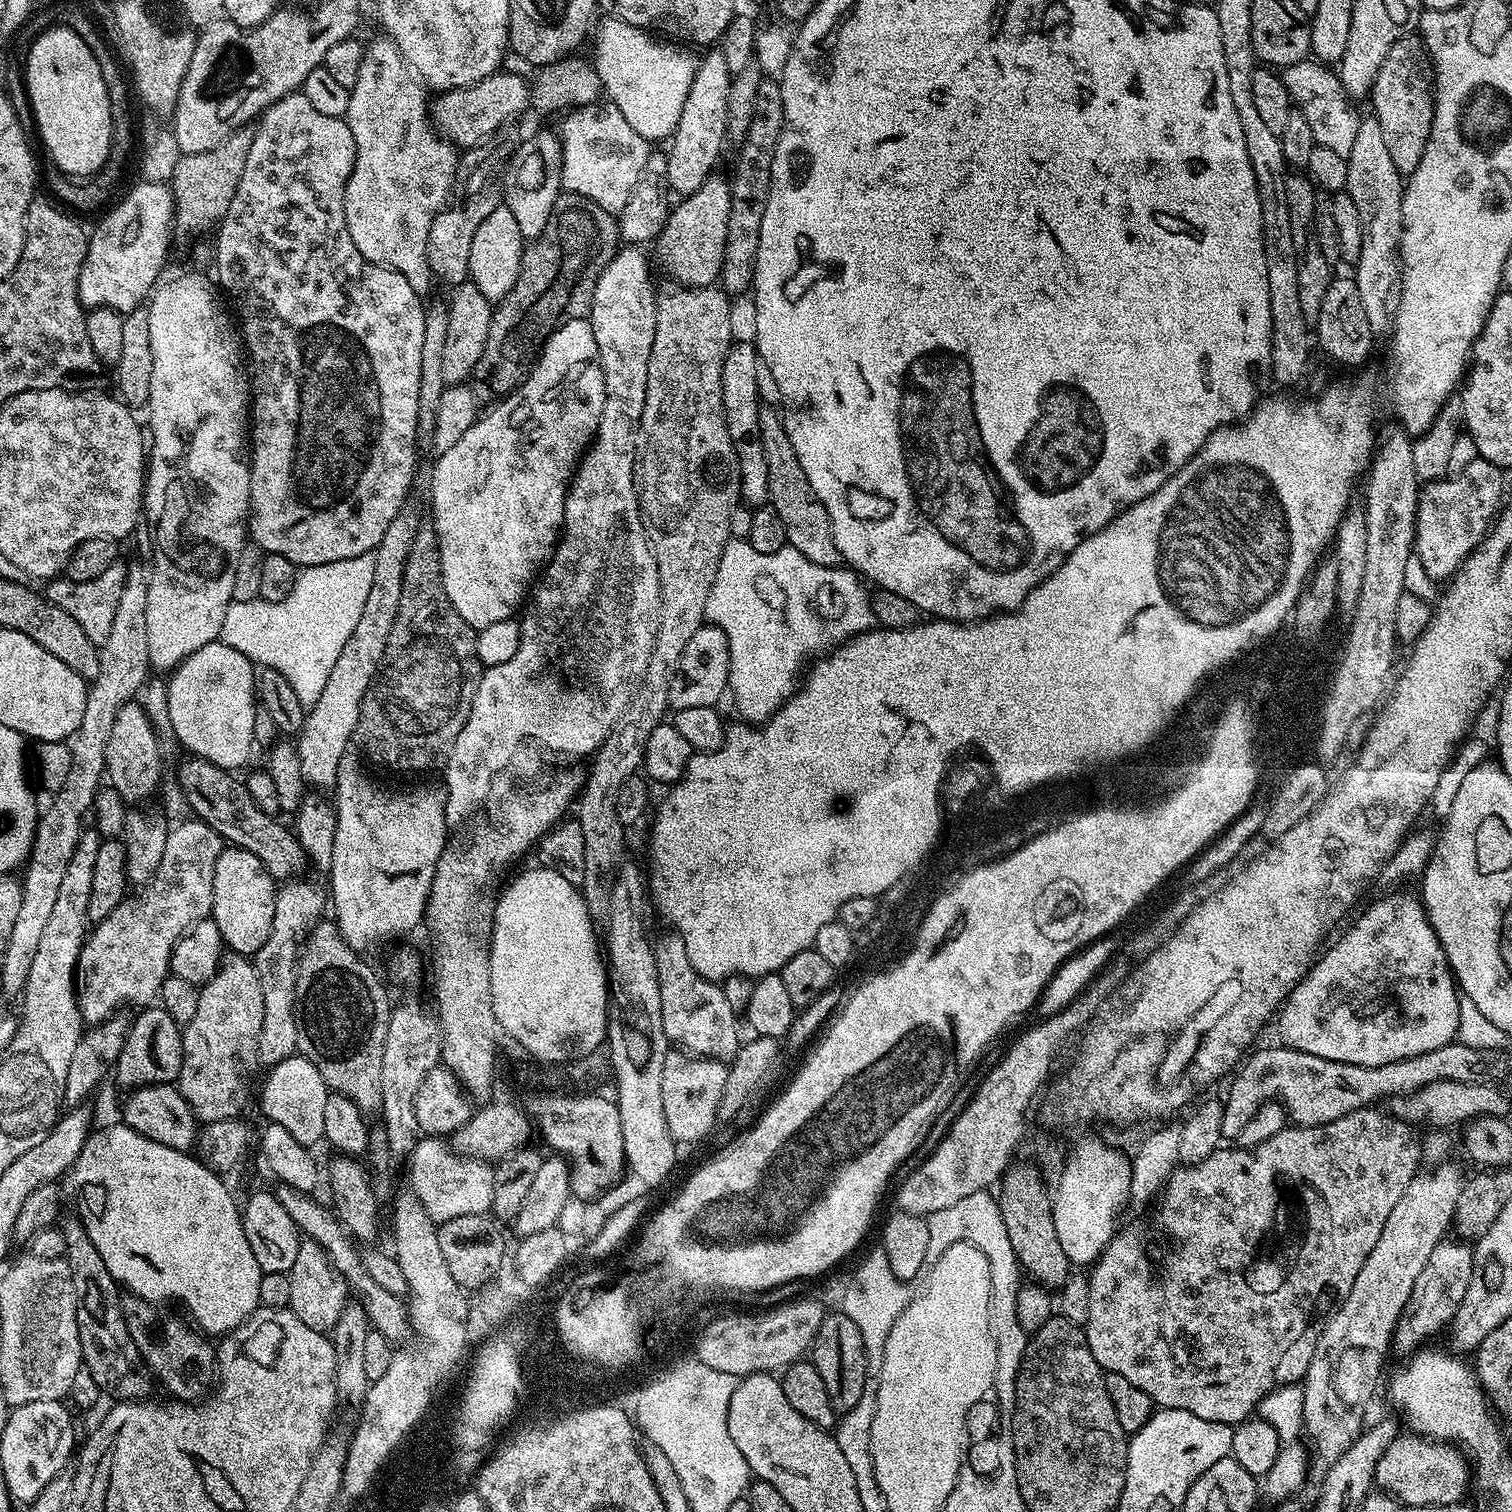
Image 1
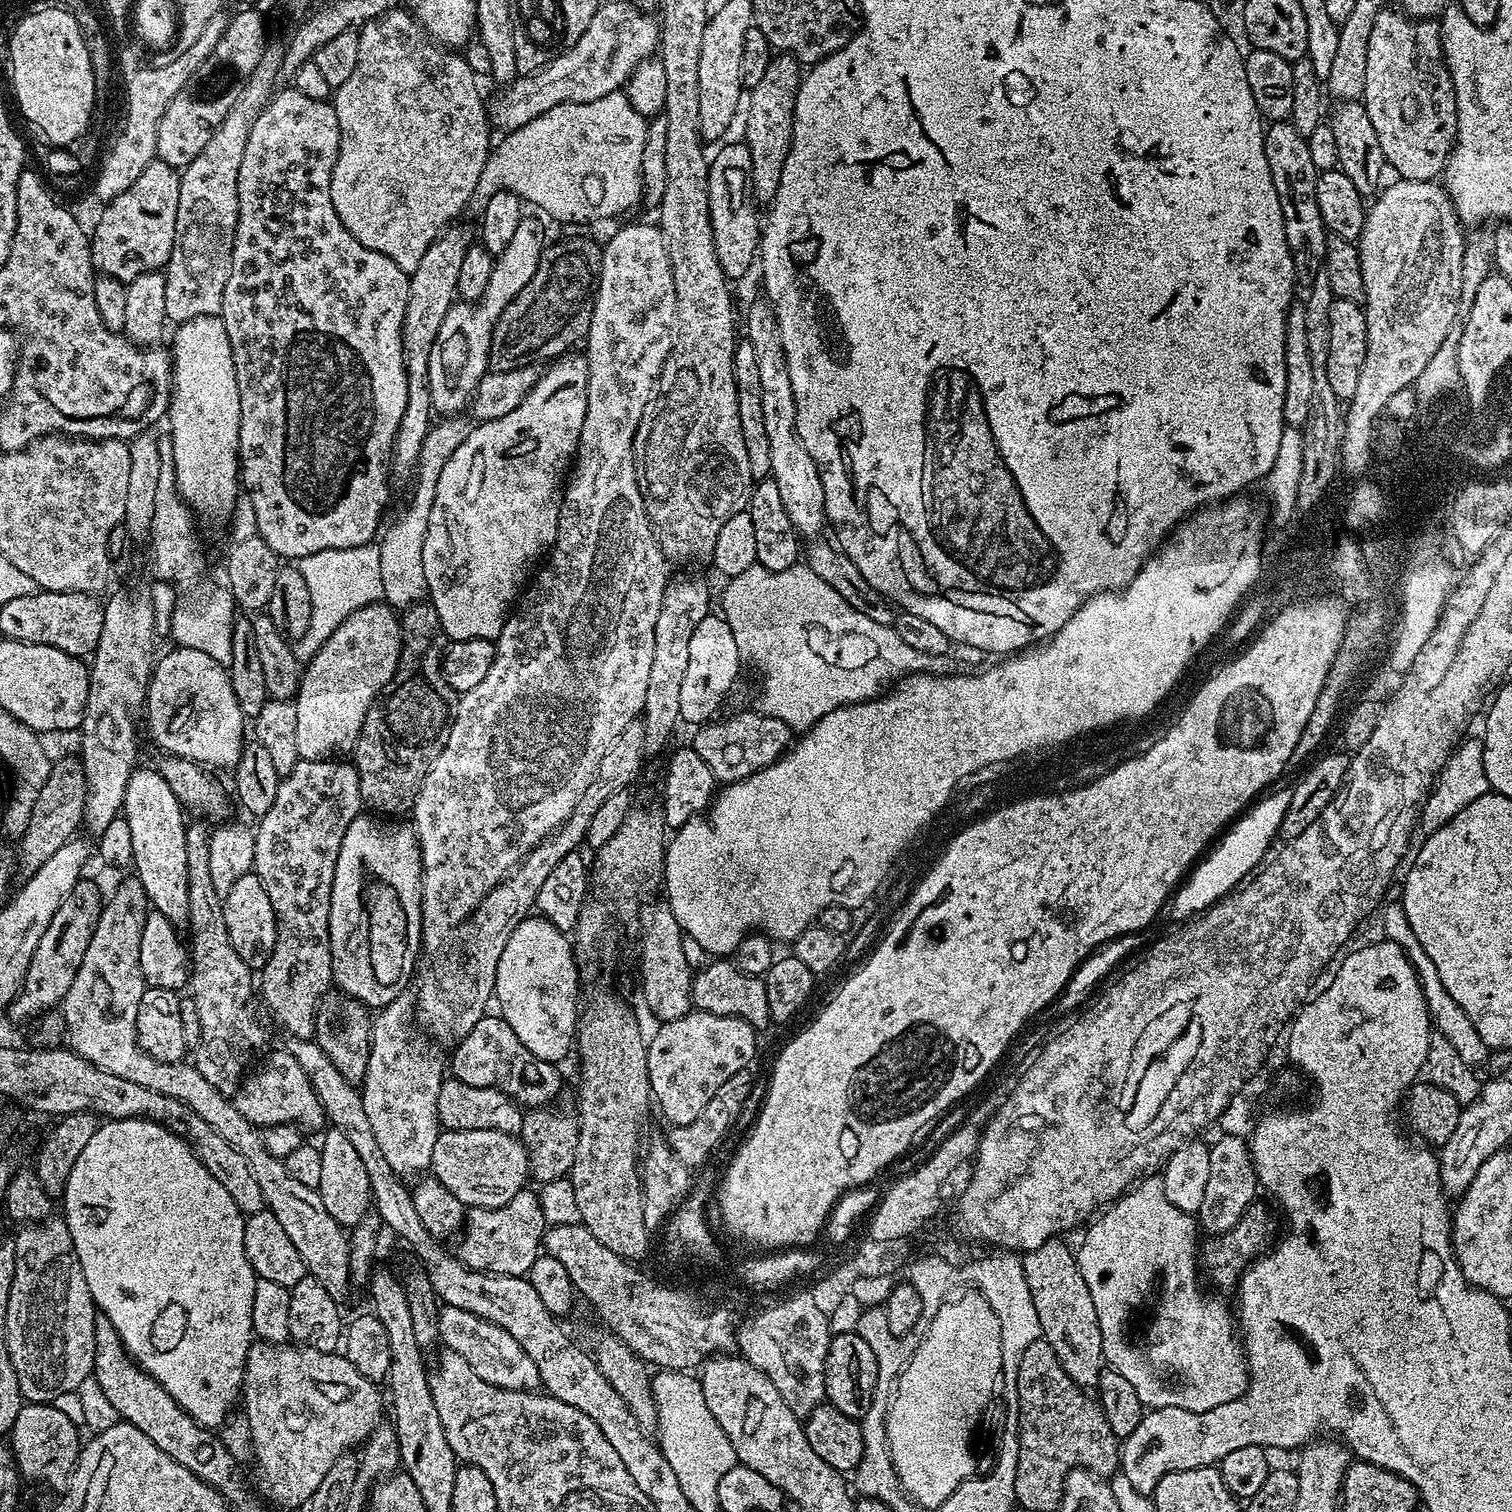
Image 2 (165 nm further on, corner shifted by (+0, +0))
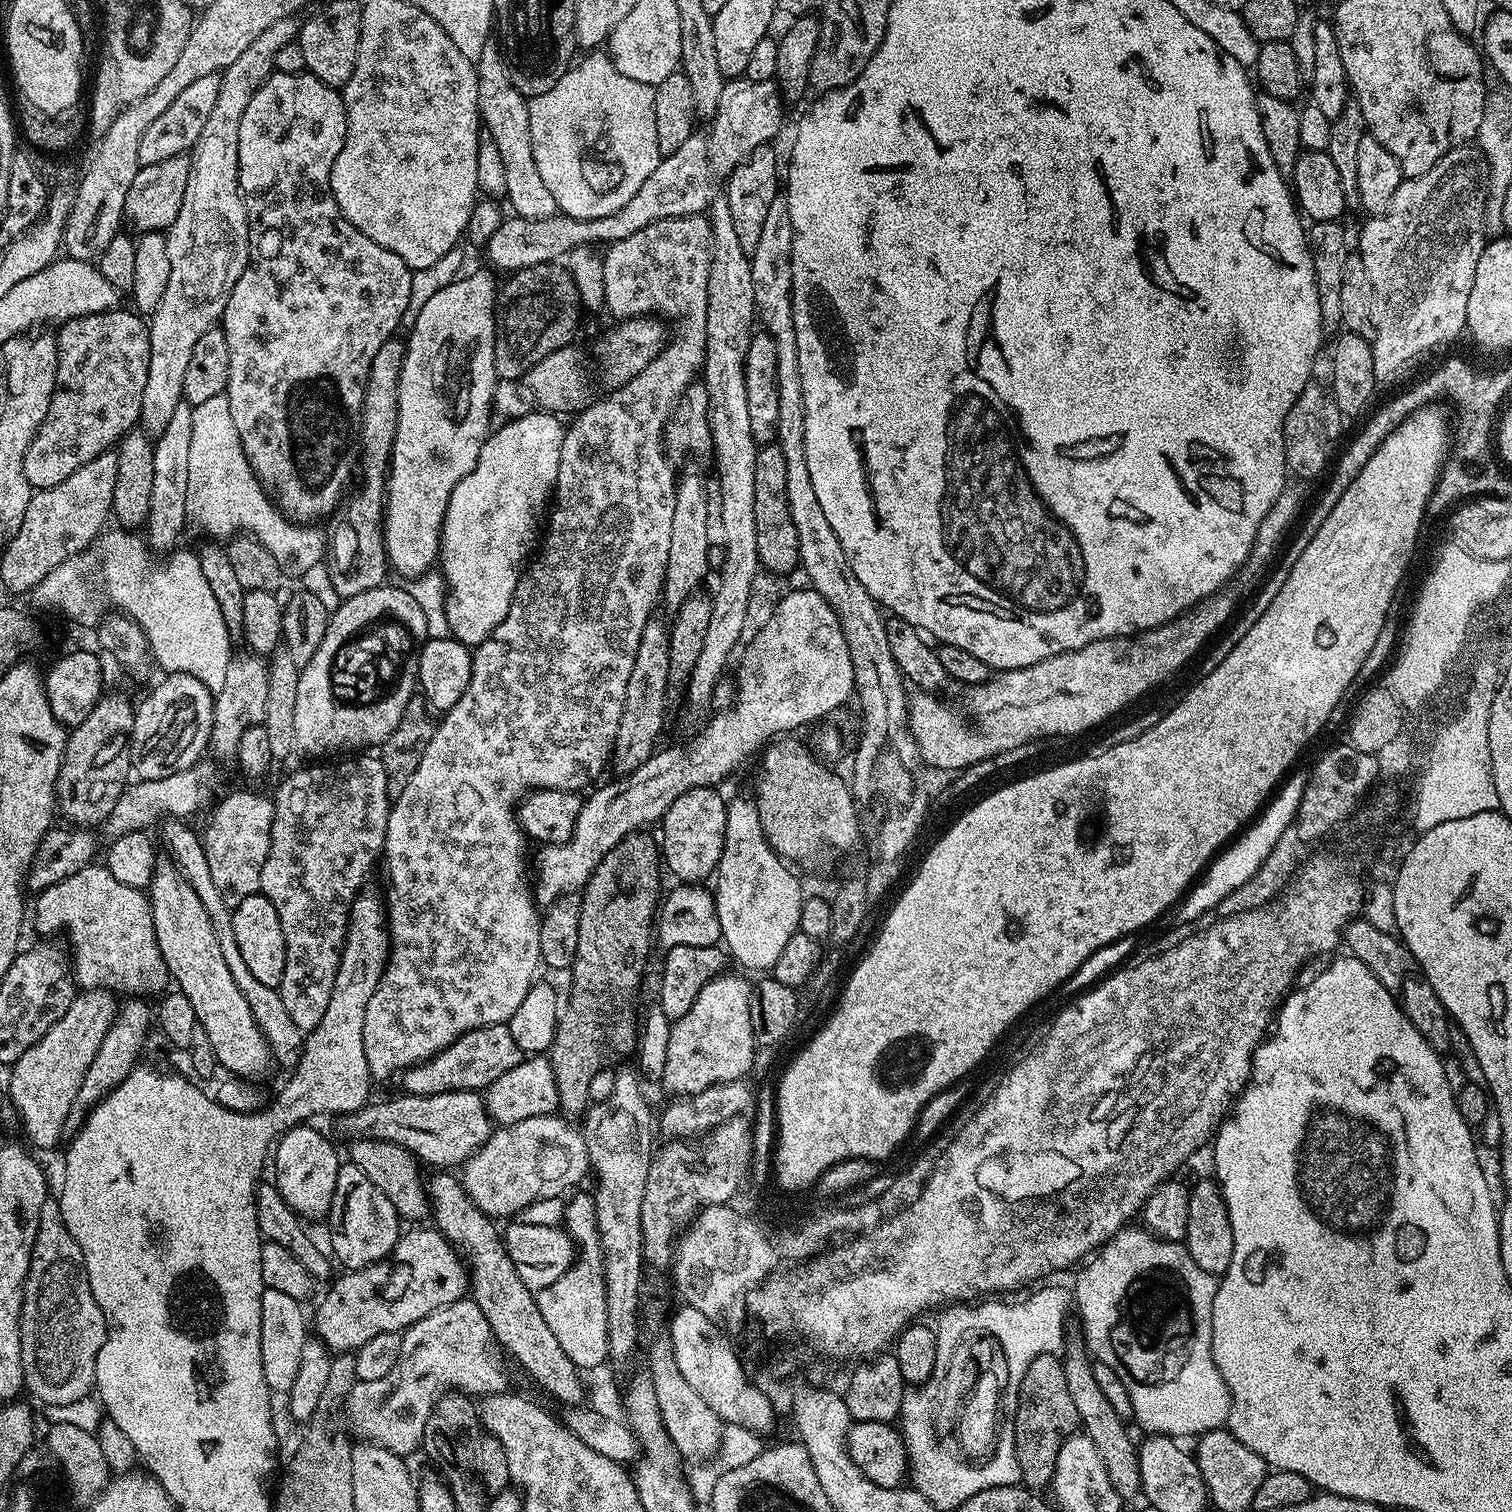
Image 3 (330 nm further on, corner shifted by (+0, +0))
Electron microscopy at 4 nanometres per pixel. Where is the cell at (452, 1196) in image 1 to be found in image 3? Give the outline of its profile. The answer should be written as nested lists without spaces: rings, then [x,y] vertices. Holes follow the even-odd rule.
[[[560,1114],[526,1118],[526,1122],[514,1122],[499,1127],[493,1131],[492,1136],[480,1147],[479,1152],[472,1155],[462,1165],[462,1183],[468,1192],[468,1197],[493,1218],[499,1216],[512,1216],[523,1213],[536,1200],[545,1200],[555,1196],[563,1197],[564,1192],[571,1193],[577,1187],[576,1183],[590,1172],[588,1151],[584,1141],[583,1131],[576,1128],[571,1119]]]

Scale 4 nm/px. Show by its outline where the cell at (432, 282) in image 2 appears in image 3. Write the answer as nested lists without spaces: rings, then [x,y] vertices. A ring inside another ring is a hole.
[[[393,338],[382,342],[382,346],[378,350],[378,354],[374,354],[374,362],[370,362],[370,374],[368,375],[368,381],[364,387],[364,406],[360,410],[360,415],[358,417],[358,432],[360,428],[360,460],[358,456],[358,468],[364,471],[364,481],[360,484],[360,489],[356,492],[356,497],[351,500],[351,498],[345,499],[341,503],[340,507],[336,509],[334,515],[331,517],[330,523],[332,523],[332,533],[331,530],[326,536],[326,552],[330,557],[332,556],[332,564],[327,565],[328,573],[330,574],[330,582],[334,582],[334,590],[339,594],[341,598],[347,598],[353,596],[354,594],[362,594],[366,590],[374,590],[375,588],[385,587],[386,581],[384,580],[387,576],[390,576],[390,565],[388,562],[388,551],[384,545],[384,489],[386,487],[386,481],[388,479],[388,457],[392,455],[392,439],[396,433],[396,423],[398,422],[398,378],[402,374],[402,362],[404,361],[404,350],[406,344],[403,339]]]

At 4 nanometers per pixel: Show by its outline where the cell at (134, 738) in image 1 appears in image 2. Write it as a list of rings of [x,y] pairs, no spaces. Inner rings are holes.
[[[137,767],[126,782],[126,798],[122,819],[130,826],[134,854],[131,867],[136,868],[135,877],[140,879],[149,905],[177,926],[188,923],[190,894],[188,893],[188,871],[186,870],[186,813],[174,798],[174,790],[155,767]]]

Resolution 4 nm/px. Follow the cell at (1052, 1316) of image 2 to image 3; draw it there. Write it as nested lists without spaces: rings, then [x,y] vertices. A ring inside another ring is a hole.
[[[1069,1339],[1062,1353],[1062,1361],[1065,1370],[1067,1389],[1070,1390],[1071,1401],[1080,1419],[1079,1427],[1083,1435],[1094,1442],[1102,1463],[1106,1465],[1106,1475],[1110,1477],[1110,1483],[1114,1490],[1118,1490],[1121,1501],[1128,1502],[1135,1496],[1141,1495],[1140,1487],[1140,1454],[1137,1445],[1132,1444],[1132,1436],[1128,1433],[1129,1425],[1120,1420],[1117,1412],[1110,1406],[1109,1399],[1102,1394],[1097,1379],[1094,1378],[1093,1361],[1083,1339]]]

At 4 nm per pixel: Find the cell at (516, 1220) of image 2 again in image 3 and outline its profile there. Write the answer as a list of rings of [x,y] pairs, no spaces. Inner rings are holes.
[[[435,1227],[417,1228],[420,1228],[417,1232],[405,1231],[401,1235],[387,1263],[381,1262],[371,1264],[366,1268],[348,1270],[343,1273],[345,1276],[338,1277],[337,1275],[331,1281],[332,1289],[321,1298],[320,1305],[316,1308],[316,1320],[314,1316],[315,1335],[327,1346],[329,1353],[355,1353],[358,1348],[365,1346],[370,1338],[375,1338],[378,1334],[403,1333],[404,1329],[409,1328],[414,1322],[426,1318],[426,1314],[450,1302],[465,1299],[470,1288],[470,1281],[466,1265],[458,1255],[457,1249],[453,1248],[452,1243],[437,1232]]]

